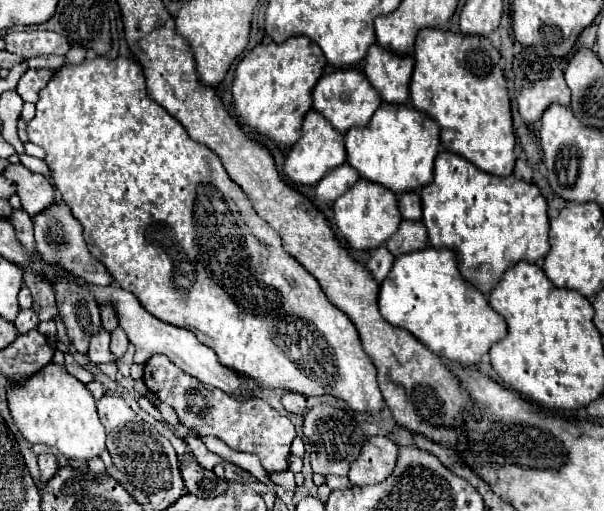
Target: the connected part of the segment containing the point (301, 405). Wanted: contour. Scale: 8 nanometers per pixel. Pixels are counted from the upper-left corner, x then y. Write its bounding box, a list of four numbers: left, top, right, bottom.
[282,392,306,414]

